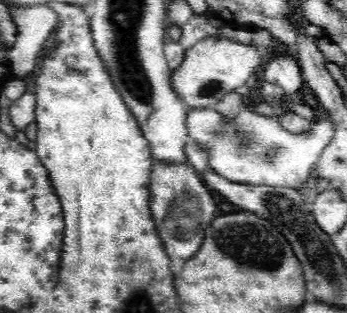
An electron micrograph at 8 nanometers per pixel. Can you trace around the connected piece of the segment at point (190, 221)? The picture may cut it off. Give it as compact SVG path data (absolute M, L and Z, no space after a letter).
M154 160L154 164L151 165L150 172L148 173L147 192L151 219L154 221L158 236L169 259L172 262L176 262L180 258L188 260L190 257L193 257L203 242L205 230L215 219L214 212L216 212L216 202L212 198L214 193L205 185L201 174L190 163L185 161L168 162Z

